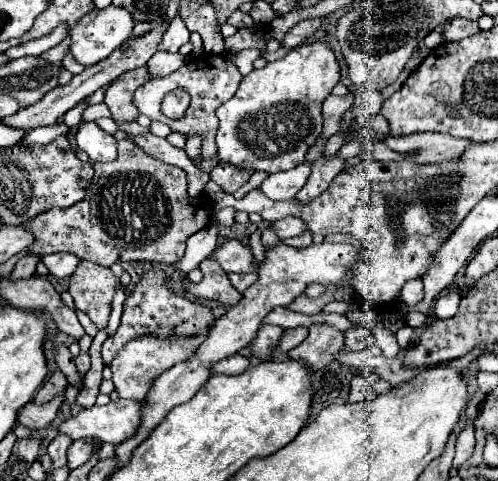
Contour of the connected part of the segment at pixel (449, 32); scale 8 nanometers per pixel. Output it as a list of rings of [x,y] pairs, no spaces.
[[[450,19],[444,23],[444,39],[446,41],[460,41],[464,37],[470,37],[472,33],[478,33],[480,27],[474,21],[466,19]]]

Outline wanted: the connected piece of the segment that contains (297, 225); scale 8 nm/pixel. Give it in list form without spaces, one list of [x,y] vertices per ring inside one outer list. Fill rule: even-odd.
[[[284,217],[280,221],[274,221],[270,225],[270,229],[280,237],[280,239],[288,239],[294,235],[300,235],[306,229],[306,223],[298,217]]]

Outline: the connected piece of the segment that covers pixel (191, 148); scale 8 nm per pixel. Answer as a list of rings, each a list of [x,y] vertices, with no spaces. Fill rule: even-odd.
[[[196,133],[196,135],[190,135],[190,137],[188,137],[184,151],[188,153],[188,157],[190,157],[192,161],[196,161],[196,159],[200,157],[200,147],[202,147],[202,135]]]

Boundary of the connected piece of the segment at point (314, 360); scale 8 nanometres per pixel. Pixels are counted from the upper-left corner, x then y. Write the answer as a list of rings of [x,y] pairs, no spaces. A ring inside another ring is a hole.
[[[316,323],[310,327],[310,335],[294,347],[288,357],[290,359],[304,359],[310,361],[310,369],[318,371],[334,359],[334,353],[342,349],[342,331],[328,325]]]

